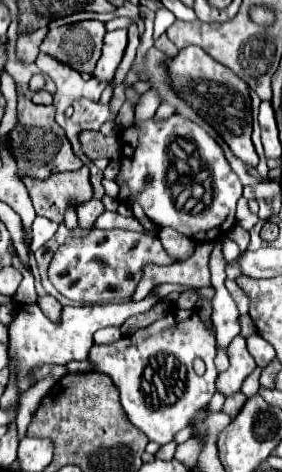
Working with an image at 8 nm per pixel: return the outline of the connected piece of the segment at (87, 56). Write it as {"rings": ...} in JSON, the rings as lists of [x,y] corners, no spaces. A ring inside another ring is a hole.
{"rings":[[[80,21],[72,25],[62,25],[50,29],[40,45],[40,51],[70,65],[78,73],[94,73],[96,61],[100,59],[104,23],[100,21]]]}

